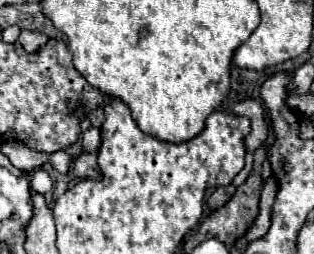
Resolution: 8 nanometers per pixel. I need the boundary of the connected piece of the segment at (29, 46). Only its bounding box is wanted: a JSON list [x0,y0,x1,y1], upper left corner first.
[19,30,49,54]

